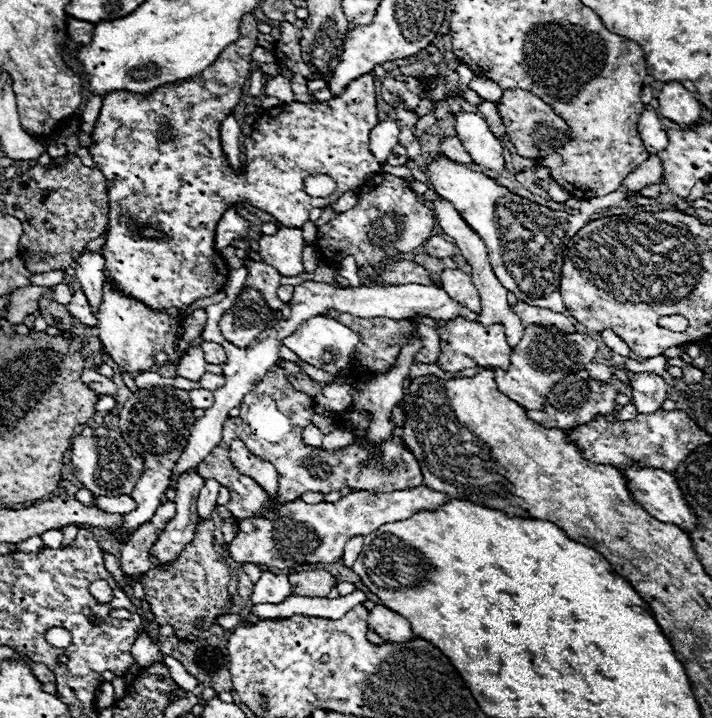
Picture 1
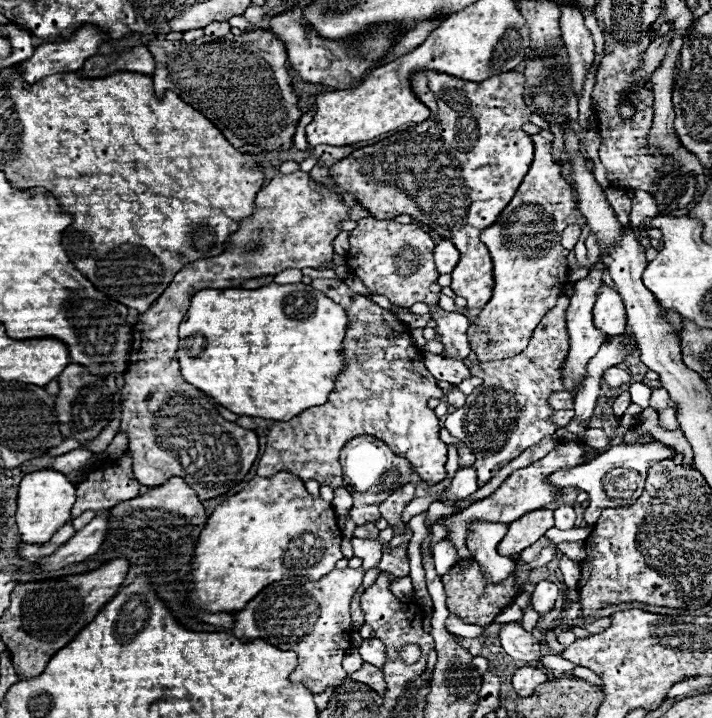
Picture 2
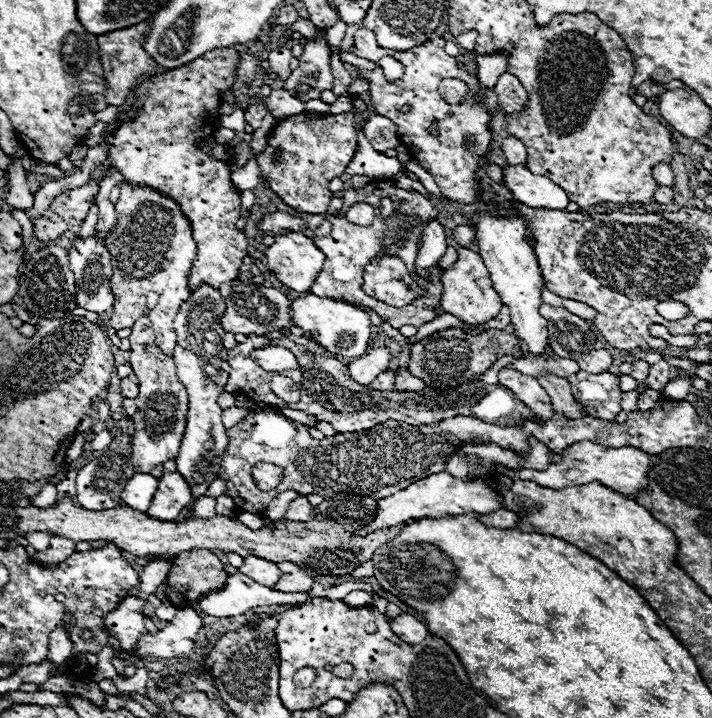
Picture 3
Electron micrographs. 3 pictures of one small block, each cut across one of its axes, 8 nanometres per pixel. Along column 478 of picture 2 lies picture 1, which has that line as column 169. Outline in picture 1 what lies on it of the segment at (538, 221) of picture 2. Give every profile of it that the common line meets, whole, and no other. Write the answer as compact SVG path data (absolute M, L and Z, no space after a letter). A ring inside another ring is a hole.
M104 280L104 296L100 302L100 308L96 312L100 324L98 324L98 338L106 346L106 354L120 366L126 368L130 374L136 374L140 370L148 370L154 366L154 356L158 352L166 352L168 360L178 360L178 352L174 350L176 334L180 332L180 316L168 314L160 310L152 310L144 302L122 294L114 288L110 280Z

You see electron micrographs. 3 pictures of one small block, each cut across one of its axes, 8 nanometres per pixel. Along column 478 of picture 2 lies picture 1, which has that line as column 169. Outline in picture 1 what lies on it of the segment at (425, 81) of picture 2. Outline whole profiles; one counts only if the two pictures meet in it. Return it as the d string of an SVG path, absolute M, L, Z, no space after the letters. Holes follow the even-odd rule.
M244 16L244 22L240 26L240 40L236 40L236 44L230 44L228 48L224 48L224 52L216 58L216 64L208 66L204 72L196 74L196 76L190 76L188 80L178 80L176 84L162 84L160 88L156 88L154 92L150 94L130 94L126 90L120 90L120 92L108 92L102 100L102 110L100 110L100 116L96 120L96 126L92 130L92 146L90 146L90 156L92 160L96 162L96 166L102 170L102 174L106 176L108 180L108 204L110 204L110 224L108 224L108 240L102 248L102 256L106 258L106 276L110 276L114 280L114 284L120 284L120 288L124 288L124 292L132 292L132 296L136 296L138 300L144 300L150 308L180 308L180 306L190 306L192 302L200 300L200 298L208 298L208 296L214 296L218 290L224 288L226 280L228 280L228 274L230 274L230 268L228 264L224 262L222 254L216 250L214 246L214 236L216 236L216 224L218 220L222 218L222 214L232 206L232 204L238 204L238 202L250 202L258 208L262 208L264 212L272 214L278 222L282 222L284 226L288 228L300 228L306 220L308 220L308 214L312 208L324 208L324 206L330 206L334 204L344 192L352 190L354 186L364 186L374 174L378 174L380 170L380 162L372 156L370 152L370 146L368 146L368 136L370 136L370 130L378 124L378 110L376 110L376 94L374 94L374 78L372 76L360 76L360 80L354 80L352 84L348 84L348 88L328 100L328 102L312 102L312 104L302 104L302 102L290 102L290 104L282 104L282 106L276 106L276 108L270 108L270 110L264 110L262 116L256 120L254 124L254 132L252 136L246 140L245 143L245 155L246 166L242 168L242 172L234 172L234 168L228 164L224 152L222 152L222 146L220 146L220 134L218 134L218 128L220 128L220 122L232 114L234 106L238 104L240 100L240 94L242 94L242 86L244 82L248 80L250 76L250 52L256 48L256 36L258 36L258 22L254 16ZM310 174L328 174L330 178L336 180L338 188L326 196L326 198L318 198L314 200L312 196L308 196L304 192L304 178L310 176ZM140 224L152 224L154 228L160 228L162 232L168 232L170 240L146 240L140 236L140 232L136 232L136 228L140 228Z

